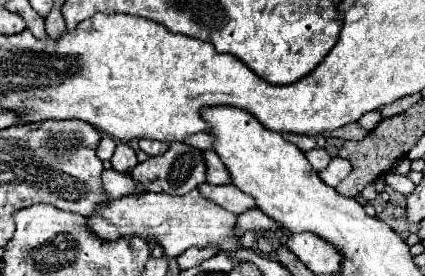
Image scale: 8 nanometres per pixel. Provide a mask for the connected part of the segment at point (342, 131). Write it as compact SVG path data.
M348 124L339 128L339 130L329 130L323 132L325 138L335 136L335 138L343 138L343 140L361 140L367 134L367 130L363 130L359 124Z

